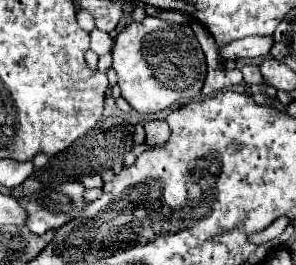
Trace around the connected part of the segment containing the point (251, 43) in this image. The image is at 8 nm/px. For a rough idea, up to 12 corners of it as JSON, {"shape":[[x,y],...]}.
{"shape":[[250,37],[218,47],[222,59],[262,57],[272,37]]}

